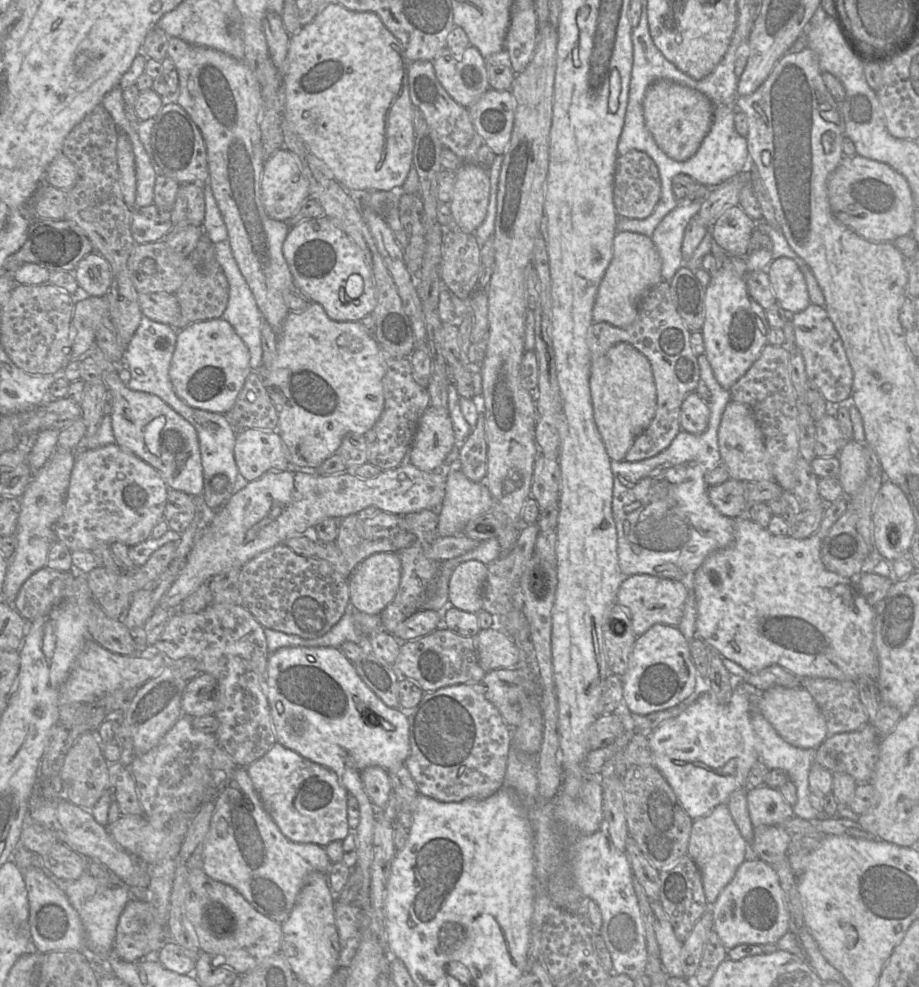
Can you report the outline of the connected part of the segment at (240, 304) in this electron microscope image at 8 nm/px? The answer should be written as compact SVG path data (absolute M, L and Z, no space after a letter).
M229 240L218 242L213 246L217 261L228 280L230 290L228 304L221 318L229 322L237 335L243 340L250 352L251 368L258 371L263 366L262 323L264 318L249 285L237 265Z

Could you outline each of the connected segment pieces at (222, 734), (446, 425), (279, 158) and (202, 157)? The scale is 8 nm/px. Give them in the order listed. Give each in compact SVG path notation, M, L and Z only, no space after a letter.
M212 603L198 613L172 611L168 623L154 644L154 649L162 653L169 662L194 658L200 665L200 673L212 675L218 683L217 709L213 714L219 726L215 732L218 745L233 759L238 767L248 767L265 755L276 742L272 726L271 710L266 693L266 673L269 650L264 628L240 603Z
M429 406L418 423L410 462L423 471L444 469L444 461L456 444L450 414Z
M285 147L278 149L264 162L261 178L261 199L266 214L277 221L288 221L309 198L309 181L299 157Z
M173 97L165 101L154 119L150 159L157 173L170 177L179 184L195 183L204 187L209 180L207 150L196 123Z

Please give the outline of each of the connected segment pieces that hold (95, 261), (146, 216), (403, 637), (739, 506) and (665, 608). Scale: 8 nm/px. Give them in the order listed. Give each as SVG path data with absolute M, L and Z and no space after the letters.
M97 252L85 256L73 274L84 296L106 296L112 283L111 267Z
M154 203L132 209L131 233L136 244L163 240L172 227L171 212L160 210Z
M421 609L401 622L392 634L400 642L415 640L437 630L442 625L438 611Z
M734 479L709 487L709 499L712 505L724 516L737 519L747 516L749 502L745 492L745 482Z
M635 574L622 581L616 602L628 611L634 633L638 637L657 623L677 627L683 616L687 595L688 591L680 581L648 574Z

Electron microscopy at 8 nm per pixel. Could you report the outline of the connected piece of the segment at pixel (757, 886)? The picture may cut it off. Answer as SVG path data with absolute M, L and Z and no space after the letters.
M756 859L743 861L733 879L721 891L714 904L709 906L713 916L713 929L726 950L738 945L776 944L789 930L789 913L784 902L784 894L773 866Z

